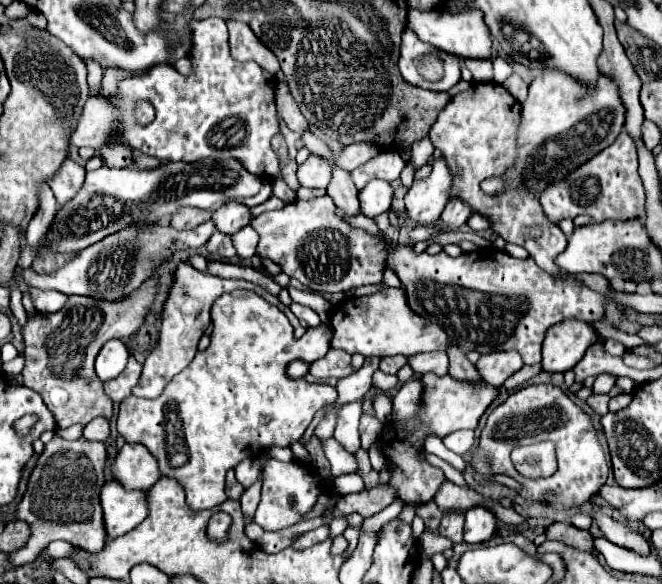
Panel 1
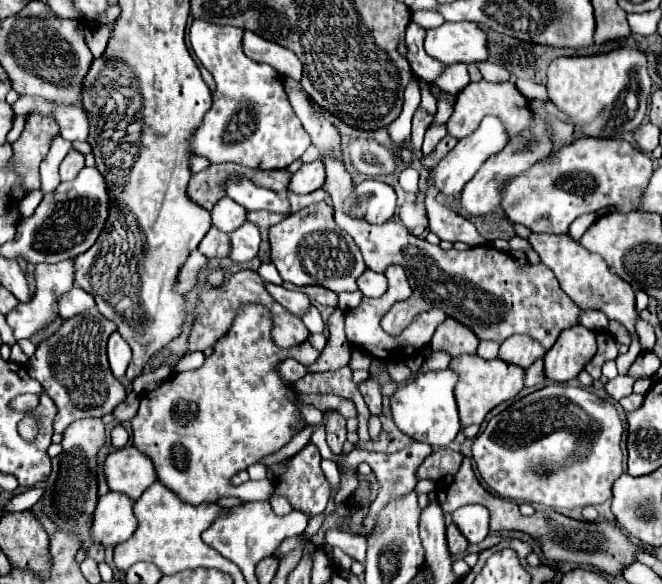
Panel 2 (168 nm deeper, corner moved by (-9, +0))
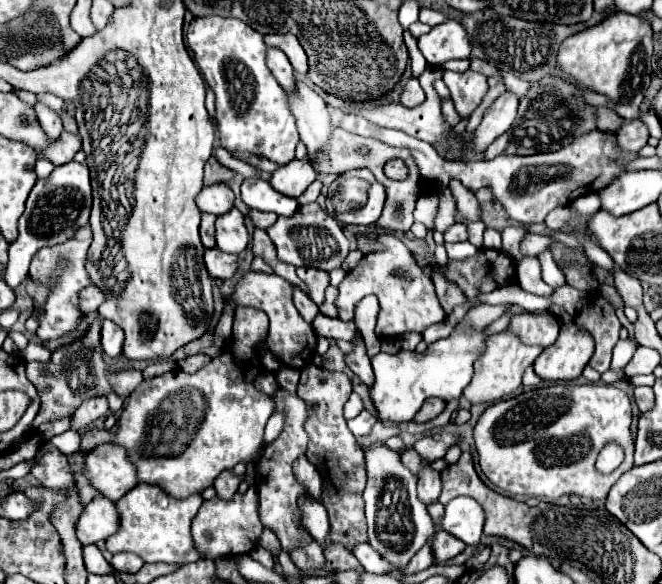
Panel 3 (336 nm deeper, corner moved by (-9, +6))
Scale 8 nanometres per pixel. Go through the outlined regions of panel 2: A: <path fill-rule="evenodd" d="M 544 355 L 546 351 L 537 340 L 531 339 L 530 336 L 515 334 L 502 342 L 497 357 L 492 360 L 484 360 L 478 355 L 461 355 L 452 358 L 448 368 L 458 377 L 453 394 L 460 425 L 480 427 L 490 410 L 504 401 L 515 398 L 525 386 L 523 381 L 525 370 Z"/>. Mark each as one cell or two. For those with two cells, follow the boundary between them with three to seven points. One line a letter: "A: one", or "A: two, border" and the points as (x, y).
A: two, border (497, 357), (511, 363), (524, 370)

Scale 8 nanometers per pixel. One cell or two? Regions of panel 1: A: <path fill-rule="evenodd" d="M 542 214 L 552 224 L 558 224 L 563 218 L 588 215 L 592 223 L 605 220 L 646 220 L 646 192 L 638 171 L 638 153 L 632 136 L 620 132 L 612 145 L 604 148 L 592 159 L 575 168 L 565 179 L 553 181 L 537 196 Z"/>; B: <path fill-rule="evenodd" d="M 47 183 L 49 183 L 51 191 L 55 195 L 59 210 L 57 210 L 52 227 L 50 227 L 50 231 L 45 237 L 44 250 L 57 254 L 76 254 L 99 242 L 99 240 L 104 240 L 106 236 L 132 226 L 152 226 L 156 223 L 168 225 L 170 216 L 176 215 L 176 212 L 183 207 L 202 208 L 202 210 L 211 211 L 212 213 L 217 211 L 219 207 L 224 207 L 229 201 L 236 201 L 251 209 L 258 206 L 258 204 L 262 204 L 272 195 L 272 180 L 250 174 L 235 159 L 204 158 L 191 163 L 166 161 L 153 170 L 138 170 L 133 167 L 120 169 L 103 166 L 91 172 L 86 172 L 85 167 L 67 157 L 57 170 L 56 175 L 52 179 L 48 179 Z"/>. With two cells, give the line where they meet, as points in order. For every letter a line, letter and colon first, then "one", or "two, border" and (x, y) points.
A: one
B: two, border (86, 172), (82, 184), (76, 193), (59, 207)

